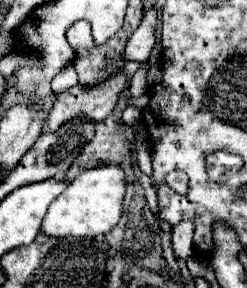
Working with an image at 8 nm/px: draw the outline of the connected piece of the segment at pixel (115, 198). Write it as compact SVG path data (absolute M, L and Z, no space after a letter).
M114 164L84 170L50 204L50 210L42 222L42 234L48 234L50 238L64 238L68 234L76 234L76 238L96 238L108 234L122 216L122 200L126 192L124 184L126 176Z

